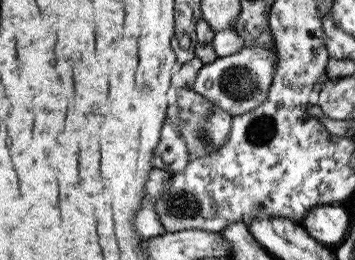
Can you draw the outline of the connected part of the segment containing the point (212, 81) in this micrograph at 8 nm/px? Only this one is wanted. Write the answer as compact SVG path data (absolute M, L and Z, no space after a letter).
M247 44L238 52L217 57L212 63L204 64L197 73L193 88L196 93L203 95L232 117L250 114L266 101L276 67L277 52L270 48L258 48Z

